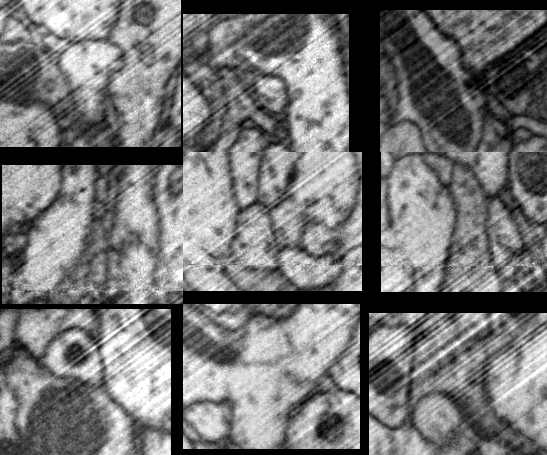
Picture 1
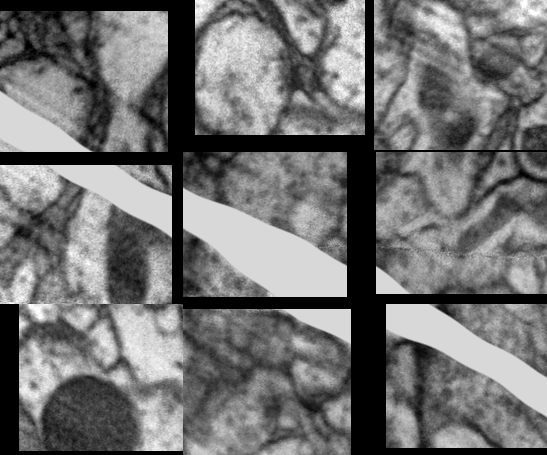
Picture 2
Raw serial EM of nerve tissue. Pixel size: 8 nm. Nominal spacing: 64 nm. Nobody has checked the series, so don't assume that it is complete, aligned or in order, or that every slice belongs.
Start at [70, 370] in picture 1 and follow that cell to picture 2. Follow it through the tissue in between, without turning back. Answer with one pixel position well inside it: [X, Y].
[104, 347]

